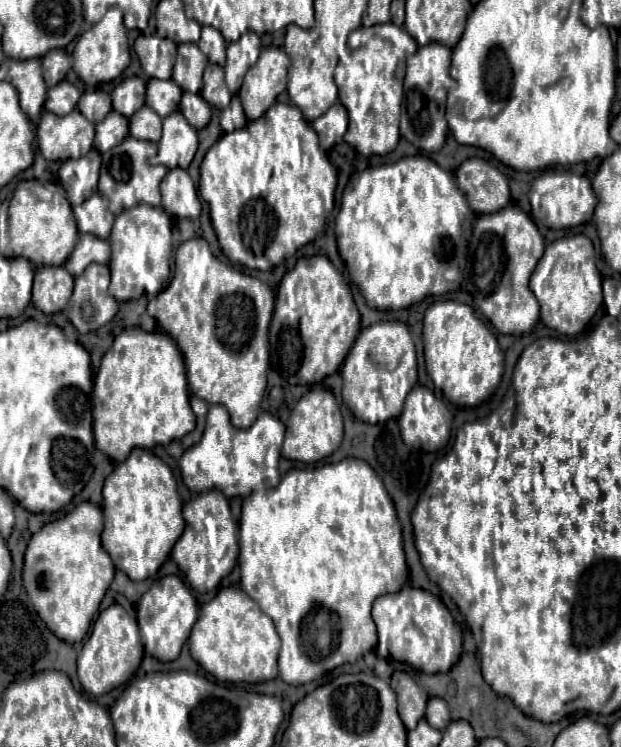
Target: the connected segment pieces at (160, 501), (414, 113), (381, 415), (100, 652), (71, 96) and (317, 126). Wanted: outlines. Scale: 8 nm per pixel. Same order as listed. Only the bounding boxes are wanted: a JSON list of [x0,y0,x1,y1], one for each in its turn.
[[102,449,184,581],[400,43,454,151],[340,321,418,425],[78,605,144,695],[46,81,80,115],[312,101,348,151]]

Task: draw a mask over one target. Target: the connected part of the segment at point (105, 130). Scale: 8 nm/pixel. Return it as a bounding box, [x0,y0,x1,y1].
[94,111,128,153]

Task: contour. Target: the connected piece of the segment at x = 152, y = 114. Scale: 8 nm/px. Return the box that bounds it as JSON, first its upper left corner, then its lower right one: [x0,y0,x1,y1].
[129,105,162,141]

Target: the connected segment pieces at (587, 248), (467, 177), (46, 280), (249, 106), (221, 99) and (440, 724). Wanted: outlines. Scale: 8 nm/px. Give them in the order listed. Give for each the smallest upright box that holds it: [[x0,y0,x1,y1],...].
[[530,235,602,335],[456,159,510,213],[32,267,74,315],[238,47,290,121],[202,63,232,109],[426,697,452,731]]

